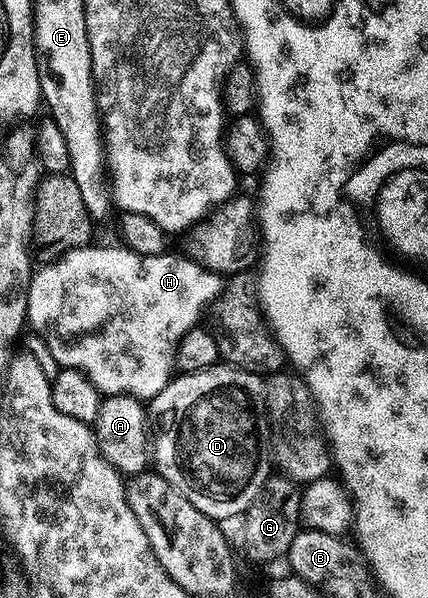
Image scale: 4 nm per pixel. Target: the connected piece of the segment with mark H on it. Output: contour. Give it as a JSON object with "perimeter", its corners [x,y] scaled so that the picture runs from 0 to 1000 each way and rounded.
{"perimeter":[[[273,411],[273,415],[168,415],[150,423],[136,435],[117,441],[93,441],[75,457],[75,468],[65,475],[65,532],[61,537],[68,550],[93,560],[98,574],[112,580],[112,589],[133,602],[140,615],[171,615],[192,624],[243,662],[315,662],[329,672],[353,671],[357,662],[369,661],[407,627],[411,612],[411,587],[416,572],[446,548],[470,540],[467,527],[477,522],[484,508],[495,508],[516,500],[519,468],[507,457],[495,455],[477,443],[458,440],[456,435],[430,428],[327,428],[320,421],[306,421],[301,415]]]}

